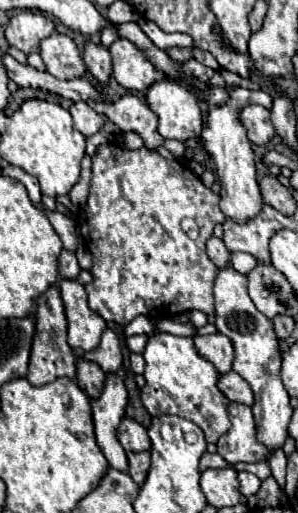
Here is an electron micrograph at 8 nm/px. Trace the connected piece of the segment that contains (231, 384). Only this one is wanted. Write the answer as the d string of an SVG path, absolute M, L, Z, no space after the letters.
M231 370L227 374L221 374L217 386L225 394L225 398L231 402L239 402L245 406L253 404L253 392L251 392L249 384L241 376L237 376L237 372Z

